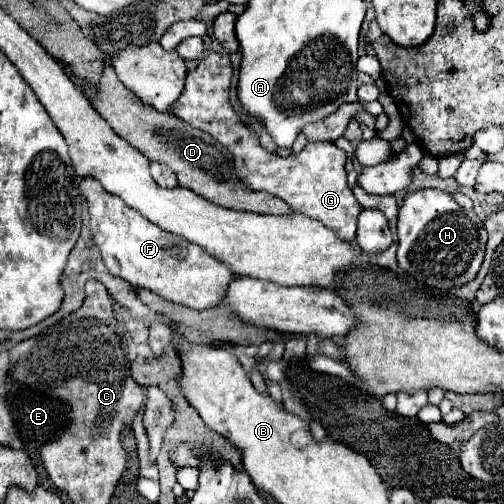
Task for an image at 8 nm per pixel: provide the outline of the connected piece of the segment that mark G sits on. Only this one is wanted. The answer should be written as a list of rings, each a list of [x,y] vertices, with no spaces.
[[[210,52],[204,60],[200,60],[198,68],[188,72],[186,88],[182,96],[176,100],[172,112],[180,116],[194,128],[210,132],[220,144],[224,144],[232,158],[238,176],[248,188],[268,192],[272,196],[282,198],[294,212],[306,214],[314,220],[320,220],[326,228],[338,234],[344,242],[356,242],[356,224],[362,212],[362,206],[354,198],[352,190],[346,184],[346,160],[348,154],[340,150],[332,142],[314,142],[306,144],[304,150],[290,158],[280,158],[276,152],[266,152],[256,134],[252,134],[232,110],[228,102],[228,88],[232,80],[232,64],[226,56]]]

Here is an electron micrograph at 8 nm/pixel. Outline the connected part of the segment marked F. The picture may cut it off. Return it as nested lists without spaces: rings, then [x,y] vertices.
[[[80,178],[80,194],[90,210],[90,232],[102,260],[112,276],[124,278],[132,286],[142,286],[154,294],[196,310],[218,306],[230,278],[236,278],[224,264],[210,258],[202,248],[164,232],[136,210],[130,210],[118,196],[108,194],[96,178]]]

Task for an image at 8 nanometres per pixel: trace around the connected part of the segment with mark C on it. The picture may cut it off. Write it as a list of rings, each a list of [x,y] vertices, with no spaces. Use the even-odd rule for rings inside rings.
[[[98,280],[86,282],[86,298],[82,306],[70,312],[58,324],[50,326],[46,332],[18,342],[10,350],[10,364],[16,386],[32,388],[38,382],[44,382],[50,396],[60,398],[72,406],[68,430],[62,432],[58,440],[46,444],[42,450],[44,468],[48,470],[48,476],[56,488],[64,488],[70,498],[112,498],[126,466],[126,452],[120,446],[120,432],[126,424],[132,424],[134,416],[144,404],[144,394],[130,376],[124,326],[114,318],[112,300],[106,288]]]

